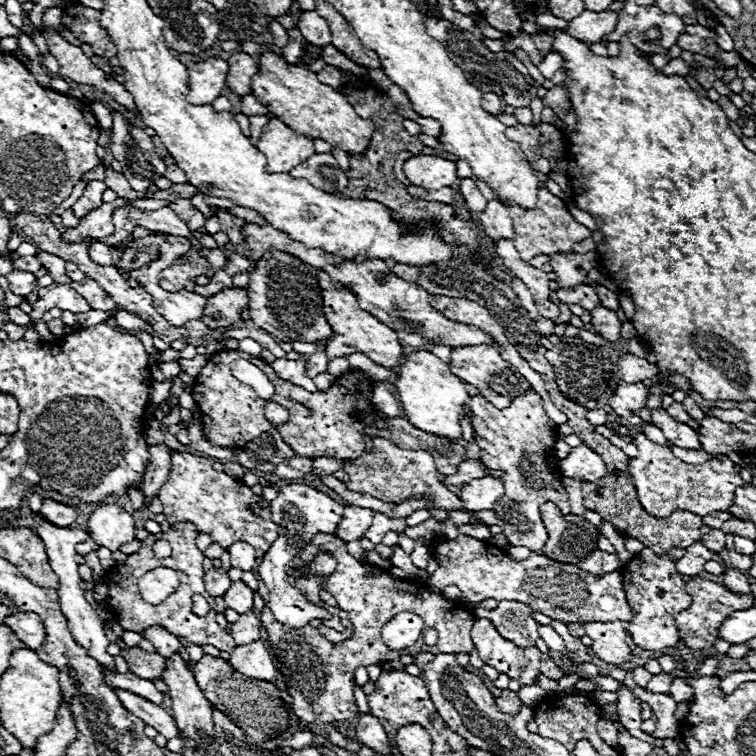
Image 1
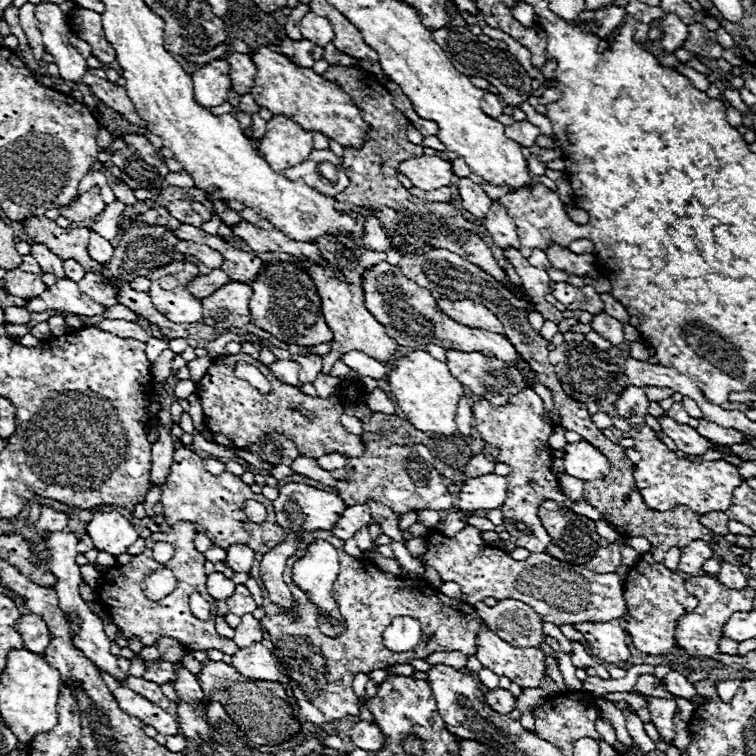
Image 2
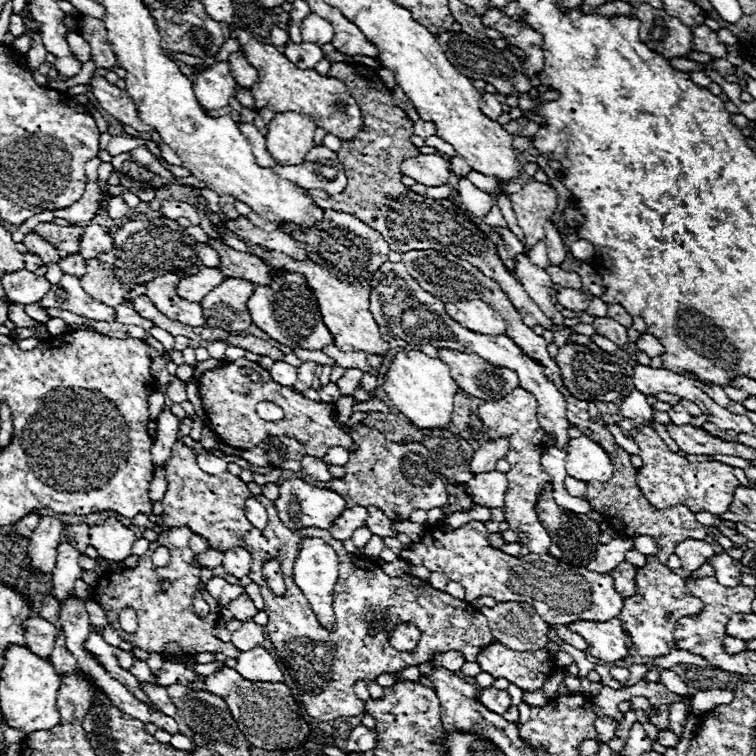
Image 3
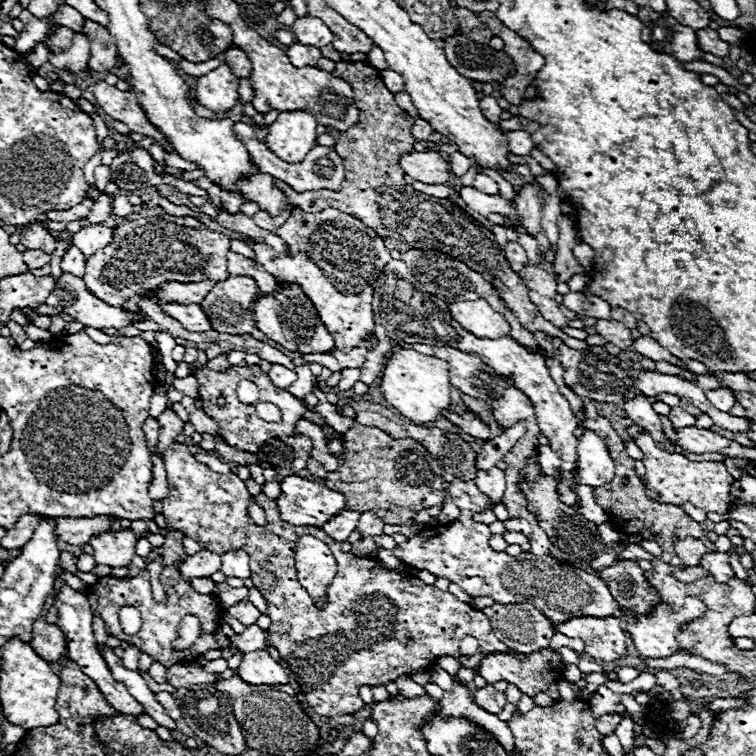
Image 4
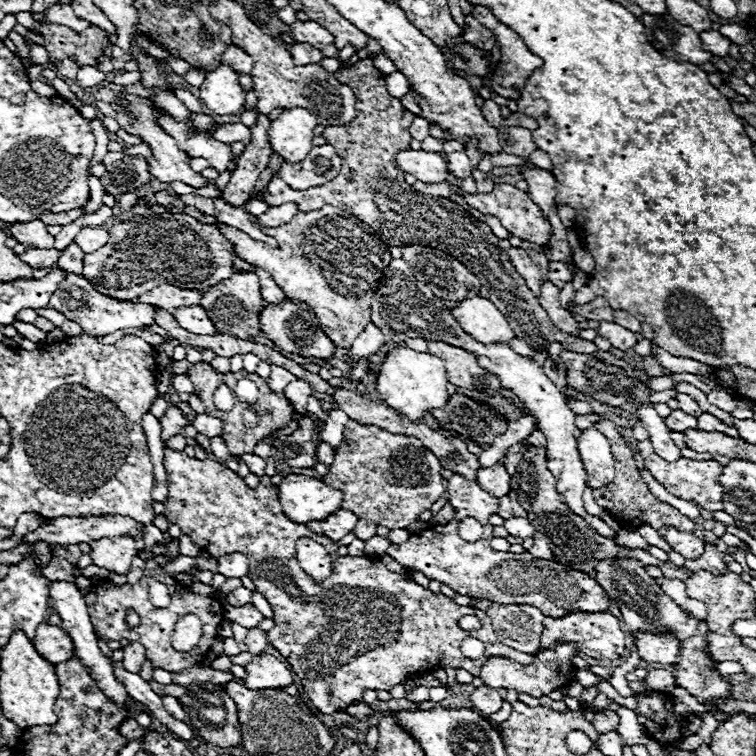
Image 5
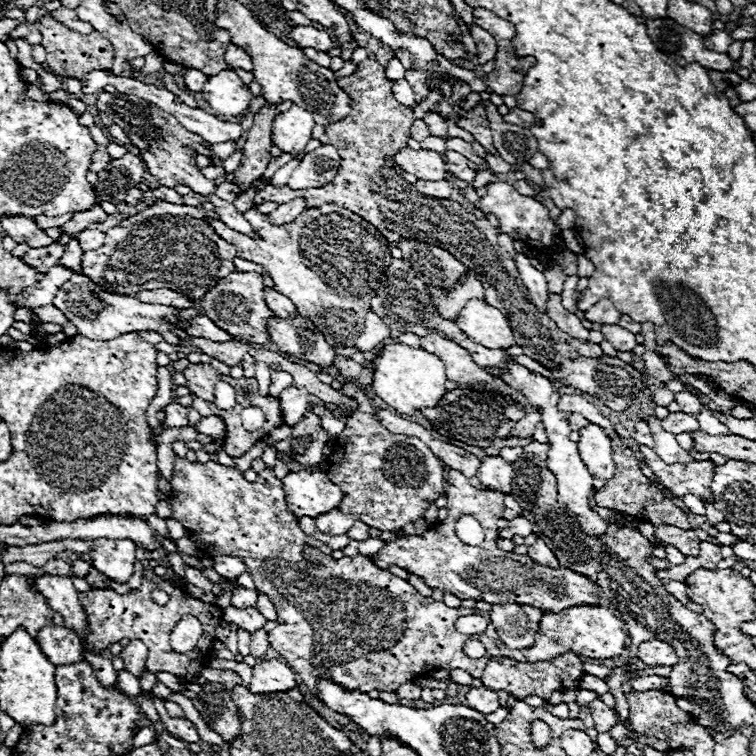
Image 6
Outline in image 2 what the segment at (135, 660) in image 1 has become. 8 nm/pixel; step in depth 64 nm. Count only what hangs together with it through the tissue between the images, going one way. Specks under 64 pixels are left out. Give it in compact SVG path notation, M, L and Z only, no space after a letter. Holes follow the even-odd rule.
M162 658L156 660L156 662L152 662L152 664L144 660L144 664L146 664L146 672L144 672L142 678L146 678L146 680L152 680L156 684L164 684L164 682L170 682L174 678L172 664L166 662L166 660L162 660Z

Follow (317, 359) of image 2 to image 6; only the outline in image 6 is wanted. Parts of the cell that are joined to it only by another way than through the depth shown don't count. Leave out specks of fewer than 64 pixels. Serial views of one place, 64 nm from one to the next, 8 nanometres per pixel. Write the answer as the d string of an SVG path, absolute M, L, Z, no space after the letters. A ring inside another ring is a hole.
M290 384L282 394L280 394L282 410L284 410L284 422L288 426L298 424L298 420L304 416L308 408L308 392L302 386Z

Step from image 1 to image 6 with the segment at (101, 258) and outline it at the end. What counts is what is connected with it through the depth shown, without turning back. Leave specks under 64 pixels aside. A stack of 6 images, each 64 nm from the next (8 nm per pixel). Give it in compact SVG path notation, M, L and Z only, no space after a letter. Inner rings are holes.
M82 230L76 234L78 242L80 242L80 248L86 252L86 250L94 250L94 248L100 248L104 244L104 238L106 234L100 232L100 230Z

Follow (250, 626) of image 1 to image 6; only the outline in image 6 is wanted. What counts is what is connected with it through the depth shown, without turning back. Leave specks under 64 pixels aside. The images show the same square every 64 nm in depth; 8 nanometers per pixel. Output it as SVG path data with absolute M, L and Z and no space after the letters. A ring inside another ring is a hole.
M262 630L262 632L254 632L252 634L252 656L254 658L264 658L266 656L266 650L268 650L268 632Z

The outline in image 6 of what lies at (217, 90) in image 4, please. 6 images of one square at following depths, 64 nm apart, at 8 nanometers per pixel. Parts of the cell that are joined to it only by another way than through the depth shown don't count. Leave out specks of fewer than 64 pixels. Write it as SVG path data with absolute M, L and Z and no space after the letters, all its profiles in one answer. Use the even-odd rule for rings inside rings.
M222 70L218 72L218 76L210 76L202 88L202 96L218 116L242 116L250 106L250 90L234 70Z

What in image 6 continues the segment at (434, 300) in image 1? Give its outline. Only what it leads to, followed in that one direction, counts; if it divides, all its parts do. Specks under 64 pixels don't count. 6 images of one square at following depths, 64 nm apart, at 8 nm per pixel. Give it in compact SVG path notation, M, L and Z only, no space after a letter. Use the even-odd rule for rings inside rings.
M468 300L458 314L456 324L470 340L486 348L510 348L515 344L506 316L486 300Z

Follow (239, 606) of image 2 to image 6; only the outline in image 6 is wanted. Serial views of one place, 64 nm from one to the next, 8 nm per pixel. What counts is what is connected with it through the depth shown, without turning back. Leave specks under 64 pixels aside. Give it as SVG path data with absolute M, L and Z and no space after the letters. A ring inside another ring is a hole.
M226 606L226 608L222 608L222 618L226 622L238 624L240 628L248 630L250 634L256 632L256 630L260 630L260 628L264 628L264 624L266 624L266 618L256 608L252 608L252 606L248 606L248 608Z

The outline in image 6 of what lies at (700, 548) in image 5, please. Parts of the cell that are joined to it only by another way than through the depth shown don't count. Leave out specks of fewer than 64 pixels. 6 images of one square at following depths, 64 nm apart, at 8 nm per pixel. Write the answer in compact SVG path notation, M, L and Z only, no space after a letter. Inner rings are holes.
M660 524L654 528L654 534L662 544L670 544L670 546L678 548L684 556L700 554L700 538L696 536L694 530L680 530L676 526Z

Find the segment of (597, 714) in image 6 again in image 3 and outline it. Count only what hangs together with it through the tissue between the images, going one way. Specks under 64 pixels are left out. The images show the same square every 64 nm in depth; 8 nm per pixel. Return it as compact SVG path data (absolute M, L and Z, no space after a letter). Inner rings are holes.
M608 716L598 718L596 720L596 732L598 732L602 742L610 742L612 738L616 738L616 722L612 718L608 718Z

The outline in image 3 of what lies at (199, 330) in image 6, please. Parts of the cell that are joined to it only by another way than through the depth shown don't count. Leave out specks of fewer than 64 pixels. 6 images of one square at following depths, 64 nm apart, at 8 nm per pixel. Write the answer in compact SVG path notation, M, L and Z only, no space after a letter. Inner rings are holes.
M194 265L184 271L169 272L164 276L158 276L148 282L146 296L170 320L176 320L188 326L206 326L206 320L202 316L202 306L198 302L182 300L176 294L176 286L180 280L196 275L198 271L199 268Z

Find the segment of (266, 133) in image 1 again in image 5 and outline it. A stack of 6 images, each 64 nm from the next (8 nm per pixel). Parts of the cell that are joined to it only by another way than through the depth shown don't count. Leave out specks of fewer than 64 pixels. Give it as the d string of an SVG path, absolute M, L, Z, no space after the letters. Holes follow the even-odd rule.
M304 108L284 110L270 126L270 146L286 162L302 162L312 150L318 120Z

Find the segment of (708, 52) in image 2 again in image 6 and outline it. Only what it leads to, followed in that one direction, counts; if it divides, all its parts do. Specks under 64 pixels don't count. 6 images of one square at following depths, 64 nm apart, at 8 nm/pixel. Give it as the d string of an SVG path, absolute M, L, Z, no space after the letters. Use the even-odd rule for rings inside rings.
M714 30L704 40L706 40L706 48L714 48L714 52L728 52L728 46L734 42L732 36L724 30Z

